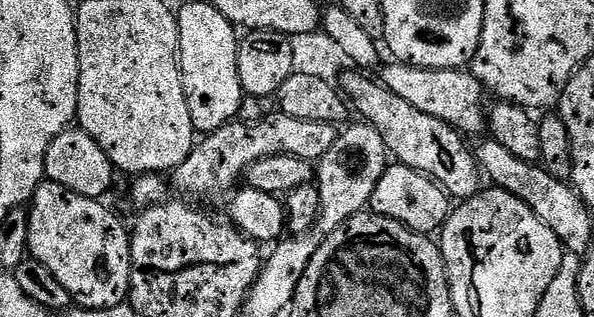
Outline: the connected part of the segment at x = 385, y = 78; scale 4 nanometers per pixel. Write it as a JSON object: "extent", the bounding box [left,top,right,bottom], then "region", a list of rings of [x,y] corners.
{"extent":[379,62,487,136],"region":[[[390,62],[390,67],[382,66],[379,81],[391,93],[403,97],[419,113],[435,117],[447,126],[460,131],[462,136],[480,136],[487,127],[487,90],[469,69],[435,69],[434,67],[411,67],[407,63]]]}

